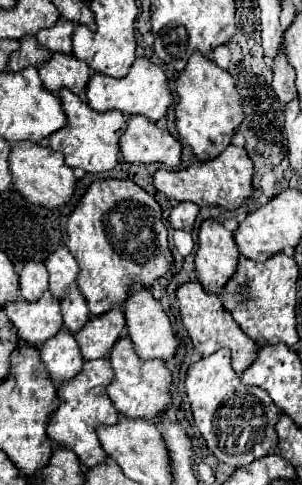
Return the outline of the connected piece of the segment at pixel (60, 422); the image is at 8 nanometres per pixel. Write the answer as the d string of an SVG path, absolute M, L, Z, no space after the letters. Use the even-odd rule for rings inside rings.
M96 359L96 361L86 361L84 371L68 381L66 385L58 387L58 397L60 397L60 407L54 411L48 423L48 437L52 439L54 445L66 447L76 453L82 465L88 469L104 463L108 457L106 451L102 449L96 429L100 425L116 425L118 423L118 413L106 393L106 387L114 381L114 373L110 367L108 359Z

